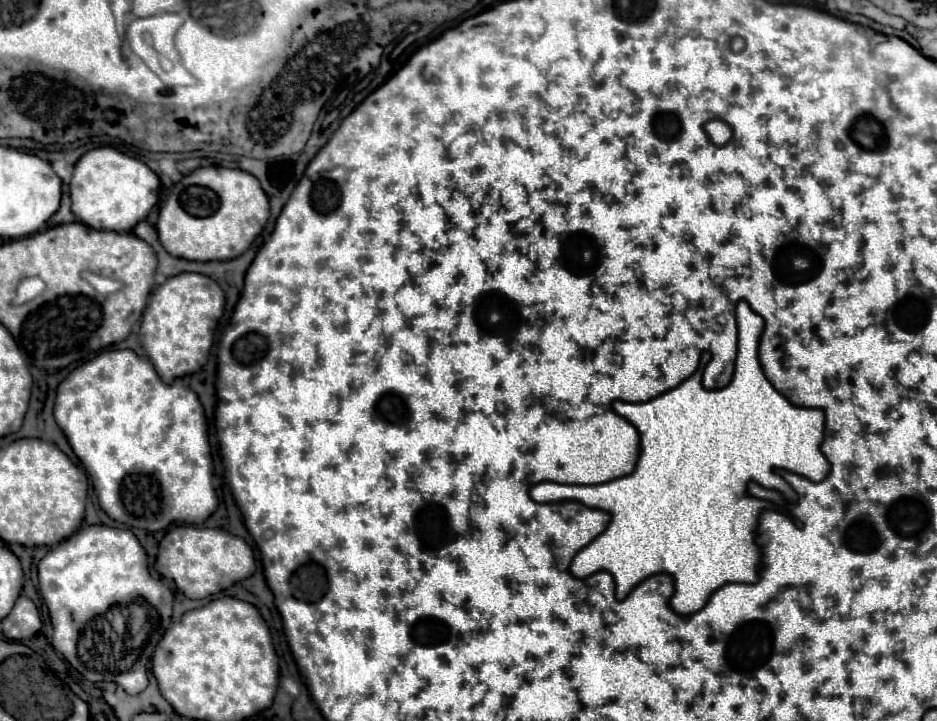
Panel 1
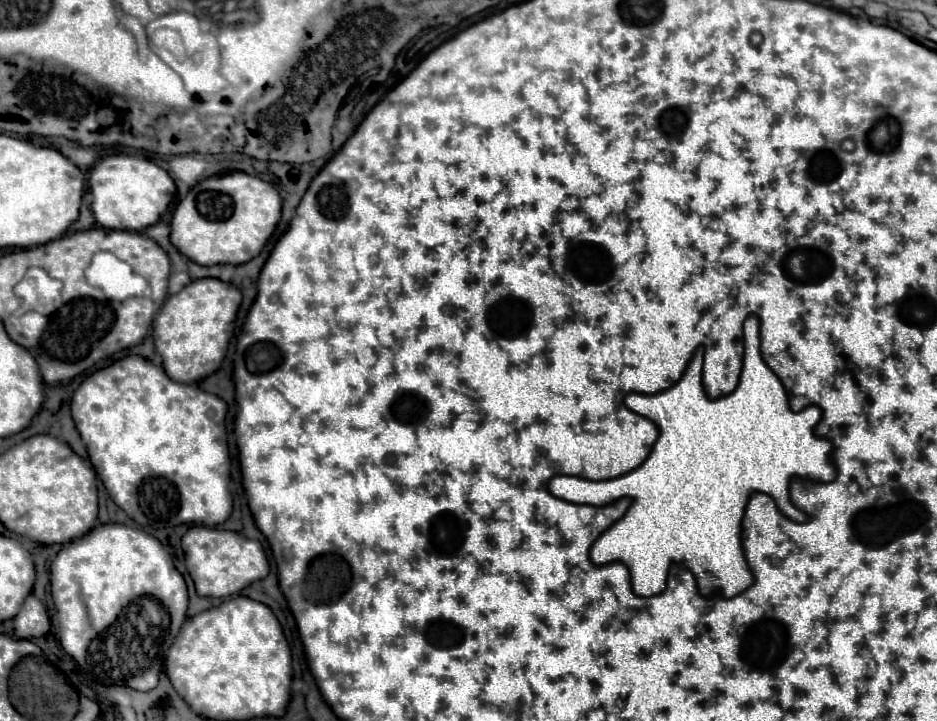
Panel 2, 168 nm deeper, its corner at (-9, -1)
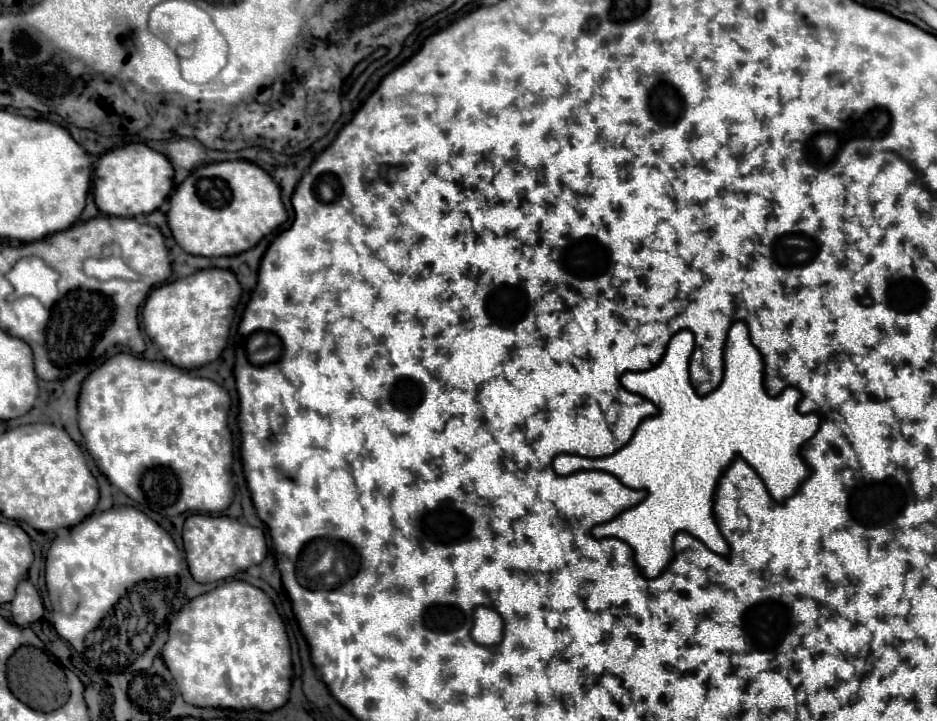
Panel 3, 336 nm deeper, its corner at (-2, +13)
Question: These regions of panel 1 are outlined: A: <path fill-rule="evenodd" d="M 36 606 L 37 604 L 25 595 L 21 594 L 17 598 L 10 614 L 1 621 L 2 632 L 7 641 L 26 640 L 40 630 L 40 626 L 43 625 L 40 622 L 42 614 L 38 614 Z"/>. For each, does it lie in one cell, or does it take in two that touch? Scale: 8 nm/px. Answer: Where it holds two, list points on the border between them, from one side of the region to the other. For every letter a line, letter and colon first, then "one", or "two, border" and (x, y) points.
A: one

